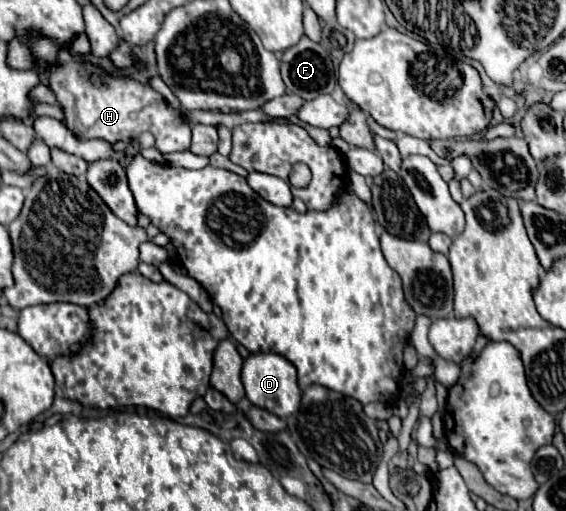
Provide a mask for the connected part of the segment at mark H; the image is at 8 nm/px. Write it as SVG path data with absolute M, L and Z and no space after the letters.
M24 39L24 43L32 47L32 55L36 55L38 65L44 65L46 61L58 63L58 67L46 71L50 89L56 93L66 113L66 127L82 139L104 139L108 143L116 143L138 139L140 133L150 131L160 153L190 149L190 125L186 123L182 113L170 107L164 97L150 85L142 85L134 79L110 77L100 67L70 57L68 47L56 47L52 39Z

